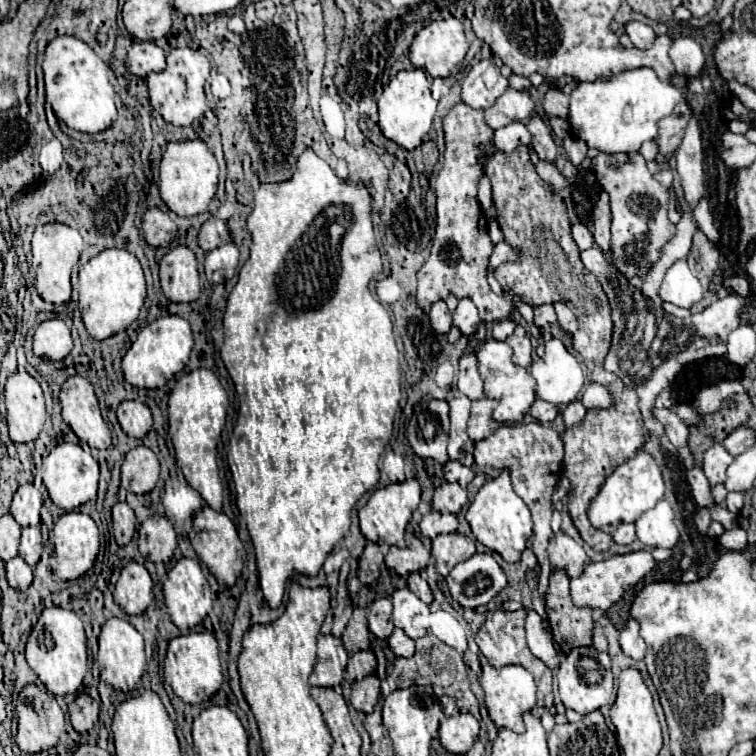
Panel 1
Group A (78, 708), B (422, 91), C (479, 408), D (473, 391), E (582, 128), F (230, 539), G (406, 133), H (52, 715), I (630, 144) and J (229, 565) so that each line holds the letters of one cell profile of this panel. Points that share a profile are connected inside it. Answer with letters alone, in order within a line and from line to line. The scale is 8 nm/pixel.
A
B G
C
D
E I
F J
H

